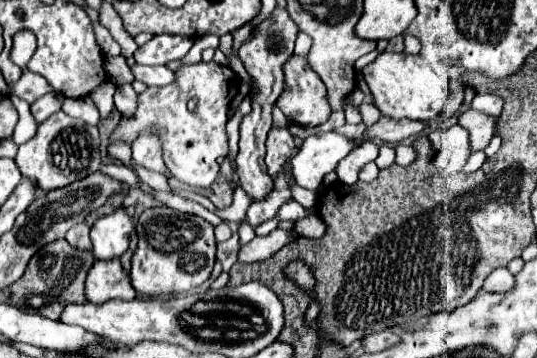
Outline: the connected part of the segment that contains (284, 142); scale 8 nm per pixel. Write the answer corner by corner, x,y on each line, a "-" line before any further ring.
271,127
269,135
267,135
267,157
265,157
269,175
277,177
277,171
291,157
293,149
295,149
295,143
293,143
289,129
287,127

